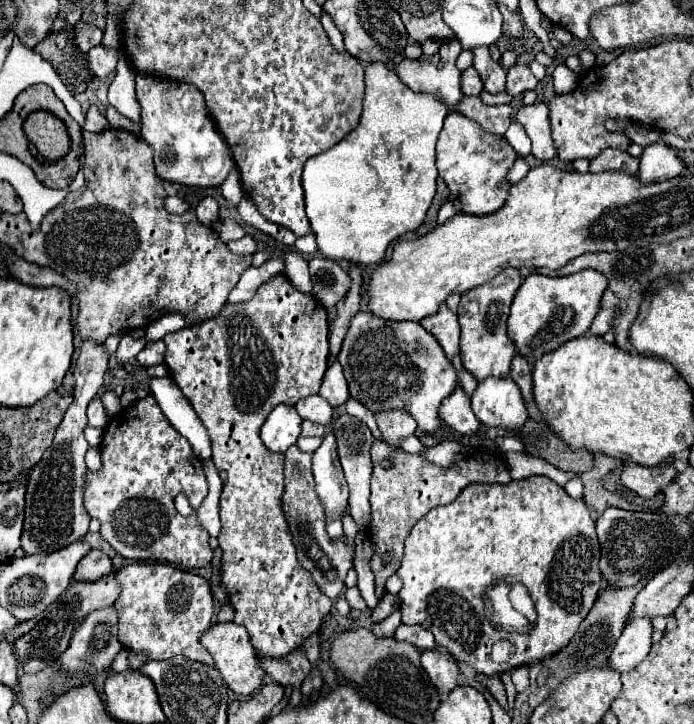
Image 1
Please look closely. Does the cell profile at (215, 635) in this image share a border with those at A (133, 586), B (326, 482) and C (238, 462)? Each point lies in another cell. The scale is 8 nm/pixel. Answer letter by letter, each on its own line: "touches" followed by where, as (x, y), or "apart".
A: touches (204, 646)
B: apart
C: touches (248, 634)

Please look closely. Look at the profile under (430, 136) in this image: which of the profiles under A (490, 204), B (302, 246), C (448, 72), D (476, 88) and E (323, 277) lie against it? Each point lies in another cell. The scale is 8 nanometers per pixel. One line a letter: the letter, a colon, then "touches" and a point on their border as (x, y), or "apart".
A: touches (436, 144)
B: touches (315, 241)
C: touches (421, 92)
D: apart
E: touches (329, 257)

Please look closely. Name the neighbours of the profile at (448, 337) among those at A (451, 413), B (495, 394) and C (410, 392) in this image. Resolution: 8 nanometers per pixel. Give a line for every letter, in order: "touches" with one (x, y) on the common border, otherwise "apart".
A: apart
B: apart
C: touches (435, 340)

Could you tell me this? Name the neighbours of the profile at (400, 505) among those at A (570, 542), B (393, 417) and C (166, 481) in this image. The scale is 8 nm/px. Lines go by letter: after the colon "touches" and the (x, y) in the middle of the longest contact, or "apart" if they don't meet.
A: touches (443, 504)
B: touches (390, 444)
C: apart

